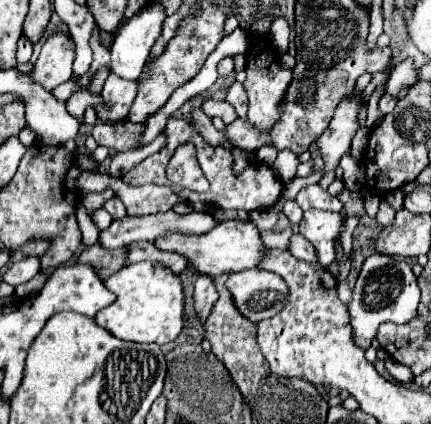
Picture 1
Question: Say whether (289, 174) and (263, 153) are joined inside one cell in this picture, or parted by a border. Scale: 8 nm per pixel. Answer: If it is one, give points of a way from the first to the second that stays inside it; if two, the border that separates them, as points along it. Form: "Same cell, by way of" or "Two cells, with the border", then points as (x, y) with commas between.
Two cells, with the border (272, 167), (279, 151)

